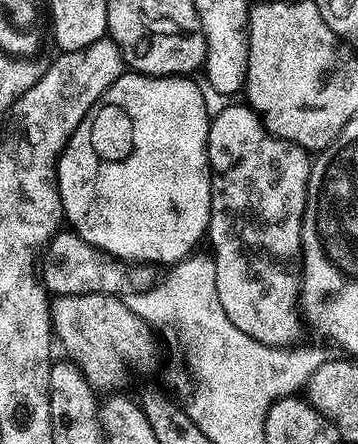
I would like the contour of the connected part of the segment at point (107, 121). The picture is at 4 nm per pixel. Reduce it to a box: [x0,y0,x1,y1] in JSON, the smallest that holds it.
[59,73,211,265]

